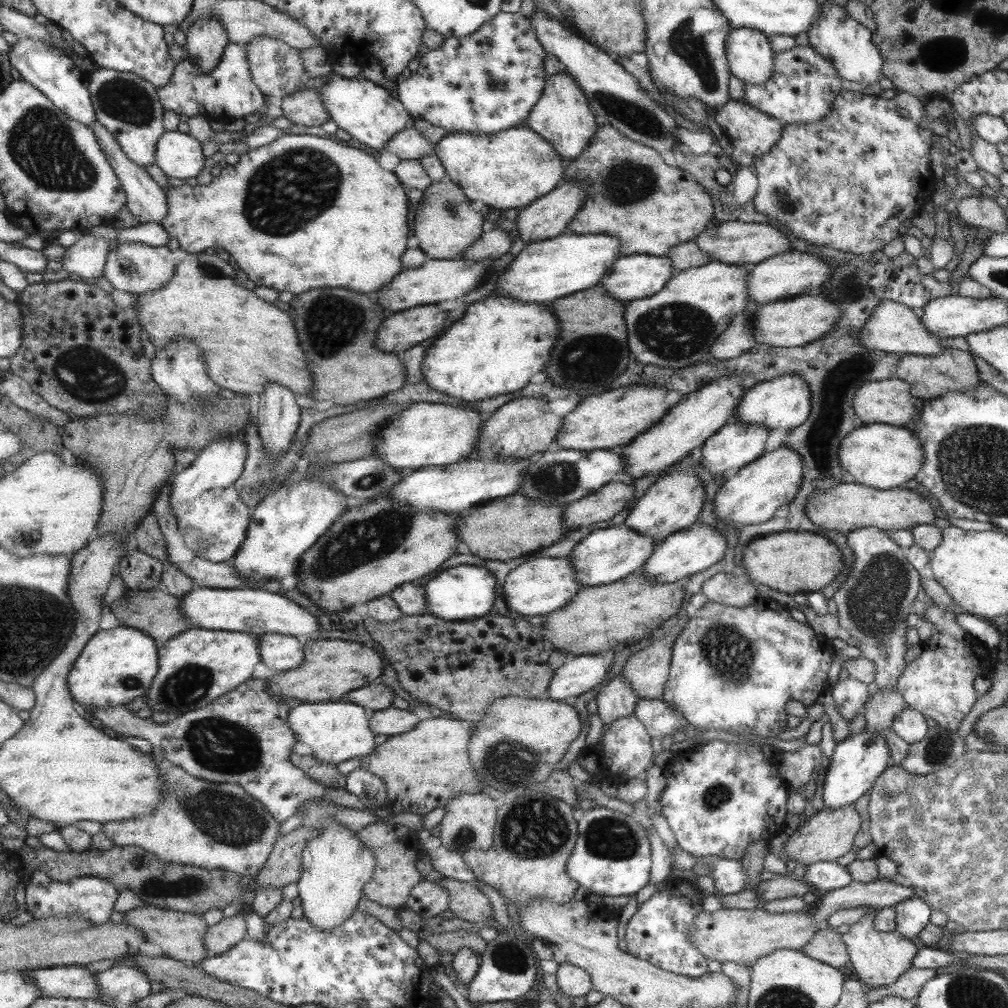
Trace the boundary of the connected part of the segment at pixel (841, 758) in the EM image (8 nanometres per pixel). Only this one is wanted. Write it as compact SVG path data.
M863 731L859 734L847 735L839 741L830 756L822 786L823 808L837 809L861 799L873 786L887 764L889 764L889 747L883 737L885 733Z

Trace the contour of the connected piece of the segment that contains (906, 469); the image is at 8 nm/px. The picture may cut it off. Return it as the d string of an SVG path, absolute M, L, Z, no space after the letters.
M887 424L861 426L847 435L841 446L840 466L849 480L869 488L889 490L911 480L924 464L924 452L915 434L904 427Z

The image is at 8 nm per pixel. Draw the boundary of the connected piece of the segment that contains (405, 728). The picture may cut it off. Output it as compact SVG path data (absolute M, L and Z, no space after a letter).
M394 707L369 713L369 725L374 735L395 736L413 730L419 718L407 709Z

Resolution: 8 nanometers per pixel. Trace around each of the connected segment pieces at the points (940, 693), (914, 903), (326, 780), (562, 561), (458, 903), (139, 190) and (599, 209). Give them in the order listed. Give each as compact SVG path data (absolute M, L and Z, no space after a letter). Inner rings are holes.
M935 605L925 608L921 621L933 624L935 631L925 642L921 642L920 647L916 647L916 650L923 650L919 656L921 660L913 660L911 664L907 664L894 686L908 708L917 710L924 717L929 716L941 728L950 731L959 727L963 716L966 716L975 704L973 680L977 676L989 677L994 672L989 652L985 652L985 648L975 638L971 638L969 633L961 630L953 618L953 609L942 609ZM977 648L981 648L983 652L977 652Z
M910 897L908 900L897 902L893 907L895 912L894 933L915 941L919 932L926 927L929 920L929 908L921 898Z
M292 752L289 760L295 764L295 767L299 767L307 777L311 777L311 780L317 781L325 788L343 789L345 786L346 776L341 775L337 771L337 767L331 763L317 761L313 755L299 755Z
M534 557L513 568L503 580L502 593L507 608L523 616L541 616L563 607L577 592L575 573L569 557Z
M443 878L437 884L448 895L448 910L453 917L483 926L487 920L493 920L489 900L479 892L474 883Z
M99 120L91 124L91 128L94 129L95 135L98 136L99 144L102 144L103 152L106 152L107 159L111 161L111 165L115 169L117 176L122 182L122 188L126 190L127 194L127 208L135 218L137 218L139 224L154 222L159 224L163 218L165 218L165 212L167 212L167 203L165 203L165 193L161 191L161 188L152 180L152 178L145 172L144 167L137 166L135 162L131 162L127 158L127 154L123 152L123 148L117 138L107 130L106 126L103 126Z
M598 124L594 136L577 159L569 161L563 168L563 182L586 180L588 188L585 194L593 202L593 208L583 208L575 220L571 218L571 228L566 232L583 235L605 233L619 239L619 256L639 254L663 257L669 248L676 244L693 241L699 232L706 228L713 218L713 203L707 191L703 189L691 173L671 167L663 162L659 153L647 145L639 144L623 136L611 124Z

